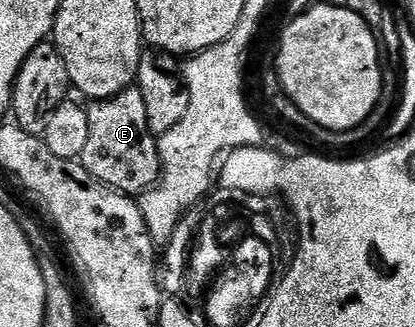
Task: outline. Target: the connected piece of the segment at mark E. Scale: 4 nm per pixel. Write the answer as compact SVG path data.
M138 86L124 89L104 100L93 100L86 105L89 120L89 140L81 163L93 178L117 192L142 194L159 179L159 142L149 130L145 115L145 100Z

